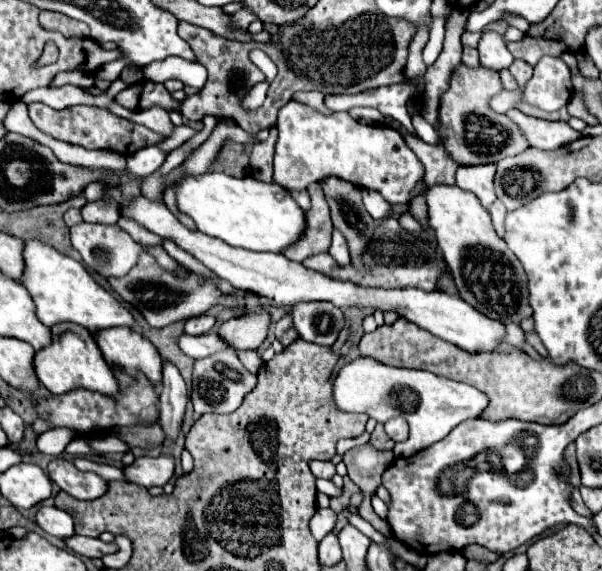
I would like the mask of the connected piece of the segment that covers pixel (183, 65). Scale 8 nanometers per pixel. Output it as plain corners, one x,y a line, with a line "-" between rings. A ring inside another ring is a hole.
179,56
167,60
157,60
153,64
143,66
143,74
147,80
165,82
165,80
181,80
185,86
201,88
207,80
207,70
193,60
181,60

